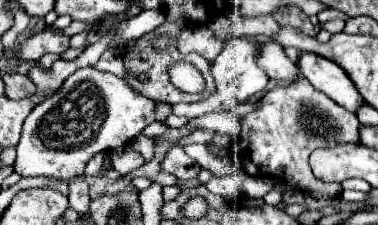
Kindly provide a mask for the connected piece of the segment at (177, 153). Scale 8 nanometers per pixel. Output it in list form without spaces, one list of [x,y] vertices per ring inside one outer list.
[[[173,146],[161,160],[161,172],[173,174],[177,180],[191,180],[197,176],[197,162],[191,160],[181,146]]]

